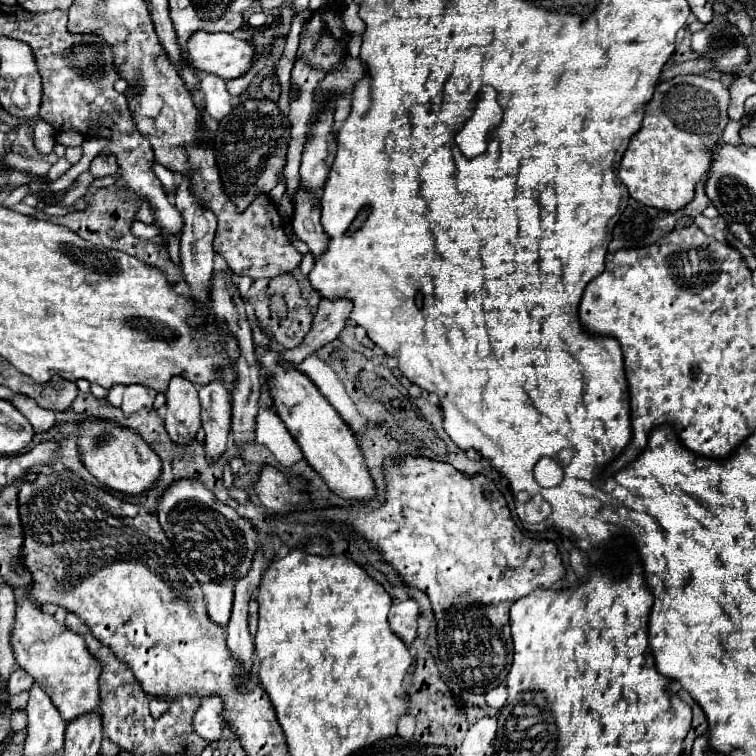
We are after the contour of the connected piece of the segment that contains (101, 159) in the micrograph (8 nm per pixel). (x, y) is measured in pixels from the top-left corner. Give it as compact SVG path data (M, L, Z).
M109 154L109 156L97 156L93 162L91 162L91 174L95 176L95 178L103 178L103 176L111 176L111 174L115 174L117 172L117 160L113 158L113 154Z

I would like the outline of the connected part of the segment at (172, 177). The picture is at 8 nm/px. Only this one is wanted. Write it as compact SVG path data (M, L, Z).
M153 162L153 172L155 172L155 176L161 180L161 184L163 184L163 188L165 188L167 192L171 192L171 190L177 188L179 178L177 178L177 174L171 174L171 170L167 170L165 166Z

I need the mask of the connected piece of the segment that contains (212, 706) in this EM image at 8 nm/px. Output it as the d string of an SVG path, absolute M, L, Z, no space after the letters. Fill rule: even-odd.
M203 698L201 700L201 706L197 708L193 716L193 730L205 742L215 742L221 738L221 732L223 732L221 710L223 710L221 698Z

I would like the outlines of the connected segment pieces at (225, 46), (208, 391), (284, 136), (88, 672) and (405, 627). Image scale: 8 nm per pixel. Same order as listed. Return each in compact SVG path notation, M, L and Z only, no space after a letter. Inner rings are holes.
M195 32L189 38L187 52L191 64L197 70L215 74L223 80L243 76L251 68L255 58L249 40L235 38L227 32Z
M213 380L199 388L201 424L205 430L205 456L207 462L217 462L229 442L231 430L231 394L223 382Z
M243 98L219 122L213 140L213 146L217 150L215 160L223 190L237 206L237 210L245 210L259 194L269 194L271 188L279 182L277 174L285 166L289 130L289 120L279 114L277 104L267 98Z
M23 598L21 606L17 608L11 646L17 664L43 686L65 722L71 722L81 714L99 712L101 662L91 656L85 640L79 634L71 632L65 624L59 624L51 614L43 614L29 598Z
M413 598L405 602L395 602L389 610L389 624L393 632L407 646L411 646L411 642L417 638L417 612L419 612L419 606Z

